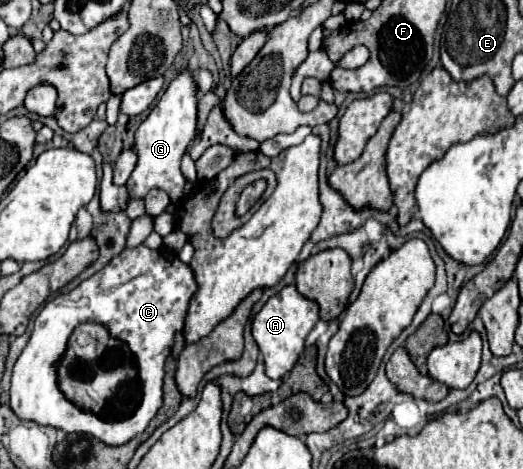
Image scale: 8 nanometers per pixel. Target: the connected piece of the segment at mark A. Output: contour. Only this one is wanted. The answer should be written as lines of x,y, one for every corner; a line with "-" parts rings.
293,284
285,286
279,294
271,296
265,302
265,306
255,314
251,322
251,330
263,354
263,362
269,378
283,378
285,374
291,372
299,354
305,348
305,336
311,332
317,320
319,320
319,306
309,298
305,298
303,294
299,294
299,290

